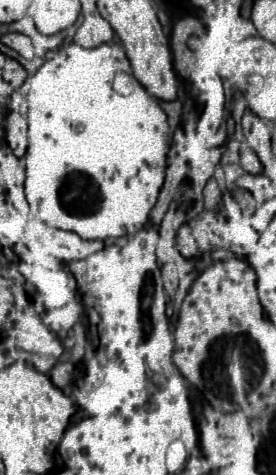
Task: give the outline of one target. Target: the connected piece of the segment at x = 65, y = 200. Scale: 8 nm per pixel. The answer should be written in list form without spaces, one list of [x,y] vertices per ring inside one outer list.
[[[70,44],[60,48],[50,60],[46,60],[38,72],[30,78],[30,88],[26,94],[26,102],[28,102],[28,152],[24,156],[24,168],[26,168],[26,198],[30,204],[32,214],[56,228],[62,230],[70,230],[76,232],[80,238],[84,240],[106,240],[106,238],[118,238],[118,236],[130,236],[140,232],[146,224],[148,224],[148,214],[154,208],[156,200],[158,200],[158,192],[164,184],[164,174],[166,174],[166,154],[168,154],[168,120],[164,110],[160,108],[158,100],[154,96],[150,96],[140,84],[134,86],[130,96],[120,96],[114,92],[112,88],[112,80],[114,80],[114,72],[110,68],[110,48],[104,46],[96,46],[92,50],[88,48],[80,48],[78,44]]]

